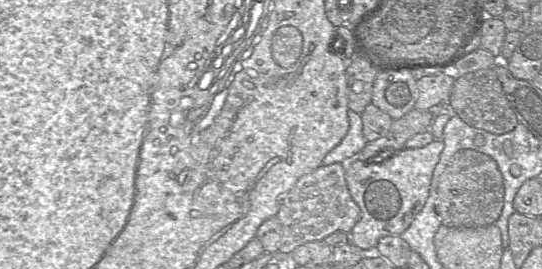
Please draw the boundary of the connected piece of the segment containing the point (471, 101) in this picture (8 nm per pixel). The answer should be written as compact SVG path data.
M494 67L456 75L447 108L469 126L494 135L506 134L518 124Z

